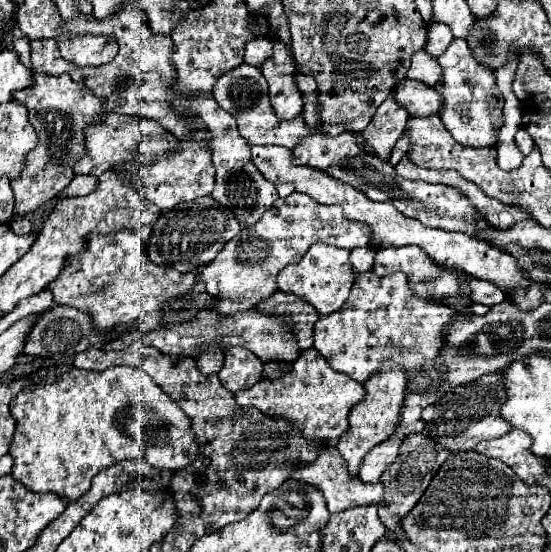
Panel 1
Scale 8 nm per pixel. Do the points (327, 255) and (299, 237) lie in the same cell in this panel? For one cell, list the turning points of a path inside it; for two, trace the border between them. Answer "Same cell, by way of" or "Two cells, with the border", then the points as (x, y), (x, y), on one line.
Two cells, with the border (278, 291), (277, 285), (274, 283), (277, 279), (277, 274), (283, 268), (300, 263), (301, 258), (316, 243), (348, 248), (351, 251)

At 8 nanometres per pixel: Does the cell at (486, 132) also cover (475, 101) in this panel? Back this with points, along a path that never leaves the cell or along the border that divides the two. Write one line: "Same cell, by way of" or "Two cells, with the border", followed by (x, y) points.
Same cell, by way of (483, 117)

